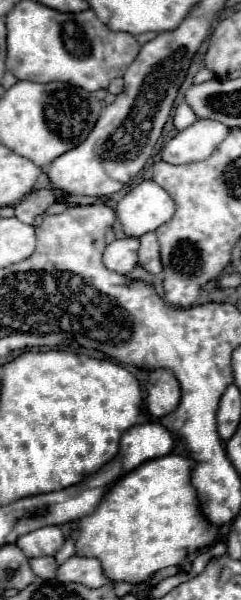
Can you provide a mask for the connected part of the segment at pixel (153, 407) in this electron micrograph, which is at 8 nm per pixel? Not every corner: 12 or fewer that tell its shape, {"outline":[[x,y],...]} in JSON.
{"outline":[[172,370],[148,380],[148,412],[162,418],[176,410],[180,384]]}

